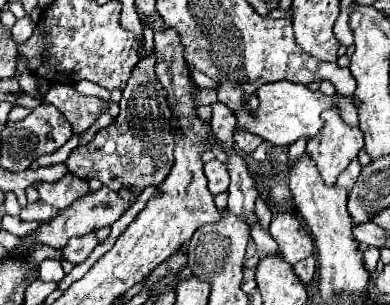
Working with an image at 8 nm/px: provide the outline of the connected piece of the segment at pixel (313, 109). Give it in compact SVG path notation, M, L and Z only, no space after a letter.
M289 80L265 84L265 86L261 86L257 90L257 96L259 96L257 114L249 116L247 112L235 112L237 124L243 130L261 136L263 140L273 142L275 146L291 146L299 138L317 136L321 132L321 128L323 128L321 112L327 110L327 108L335 108L337 112L341 112L331 96L323 94L321 90L311 92L305 84L295 84L295 82L289 82Z

